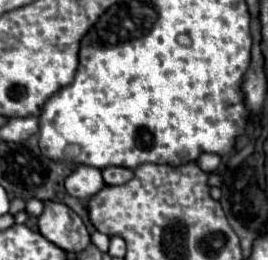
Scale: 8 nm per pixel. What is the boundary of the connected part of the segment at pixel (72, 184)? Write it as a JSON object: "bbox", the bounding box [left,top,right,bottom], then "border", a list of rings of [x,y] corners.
{"bbox":[65,165,105,201],"border":[[[77,165],[77,169],[65,181],[67,193],[81,201],[89,201],[103,187],[105,187],[105,181],[103,181],[101,169],[87,167],[87,165]]]}

